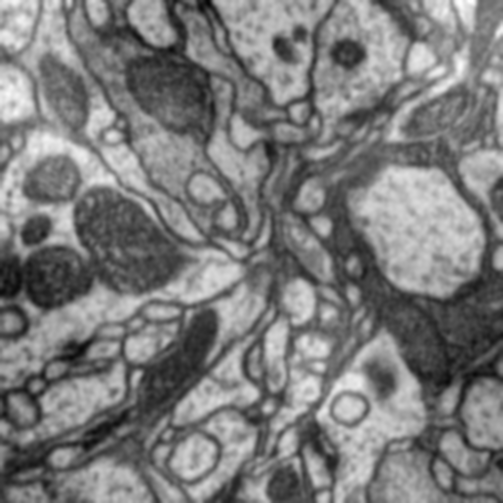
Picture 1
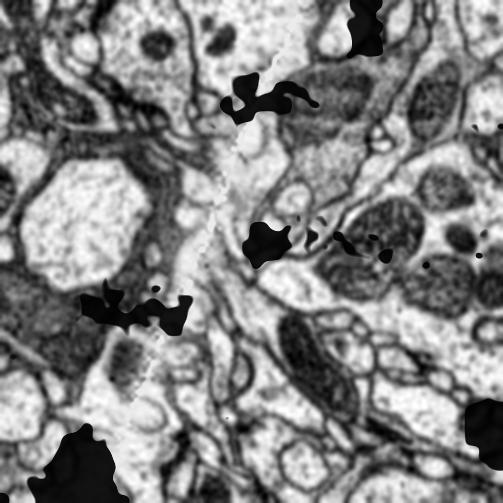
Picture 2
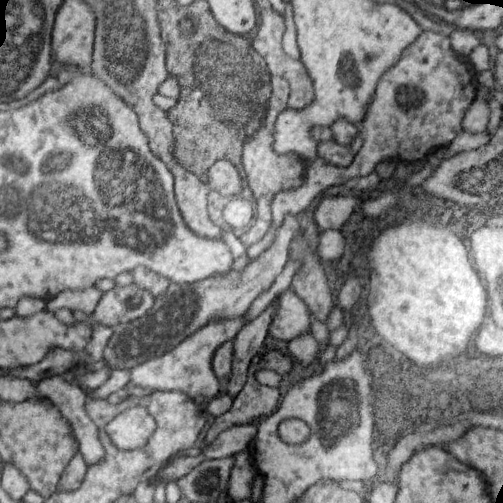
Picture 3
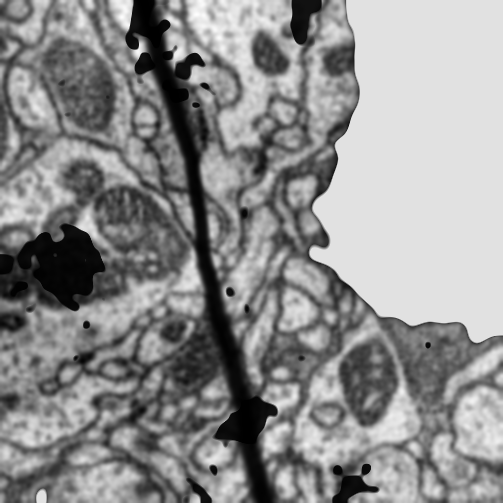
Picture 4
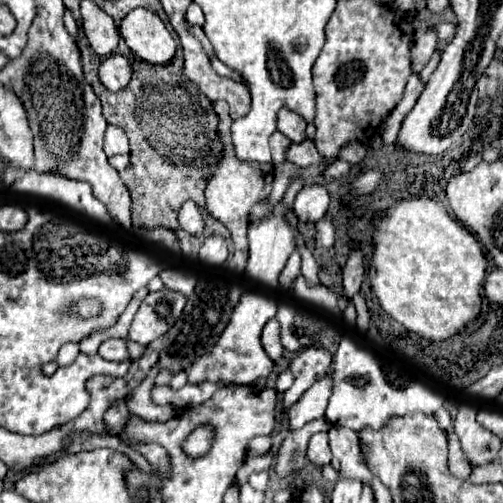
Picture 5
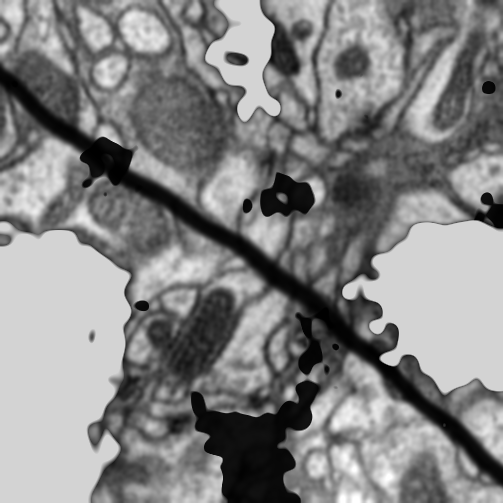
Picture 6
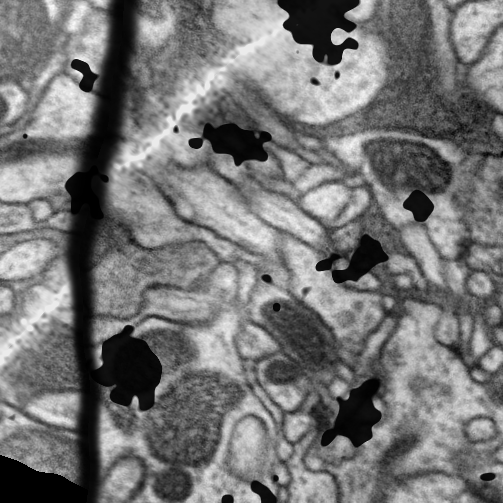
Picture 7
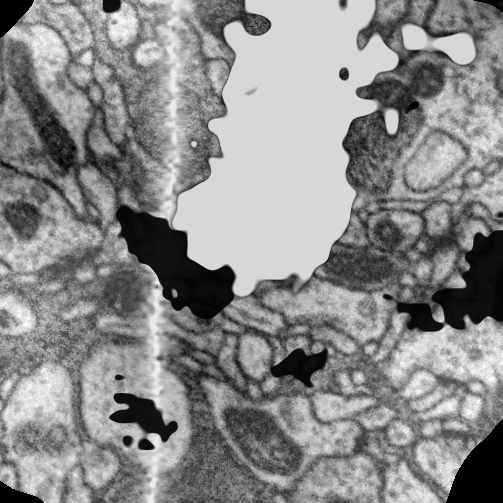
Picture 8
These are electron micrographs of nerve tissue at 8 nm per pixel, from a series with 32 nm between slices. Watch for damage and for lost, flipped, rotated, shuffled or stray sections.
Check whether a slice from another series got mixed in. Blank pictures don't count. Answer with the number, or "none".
none

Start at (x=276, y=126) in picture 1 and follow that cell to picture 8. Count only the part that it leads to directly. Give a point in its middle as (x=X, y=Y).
(x=118, y=244)

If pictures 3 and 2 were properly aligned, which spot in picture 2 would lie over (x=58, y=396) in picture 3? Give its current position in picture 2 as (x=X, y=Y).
(x=383, y=459)

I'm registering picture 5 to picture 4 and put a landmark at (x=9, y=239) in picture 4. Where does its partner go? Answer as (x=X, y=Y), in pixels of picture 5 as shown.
(x=4, y=217)

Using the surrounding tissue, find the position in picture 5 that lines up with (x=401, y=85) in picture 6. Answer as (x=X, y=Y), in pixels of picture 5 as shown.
(x=404, y=89)

